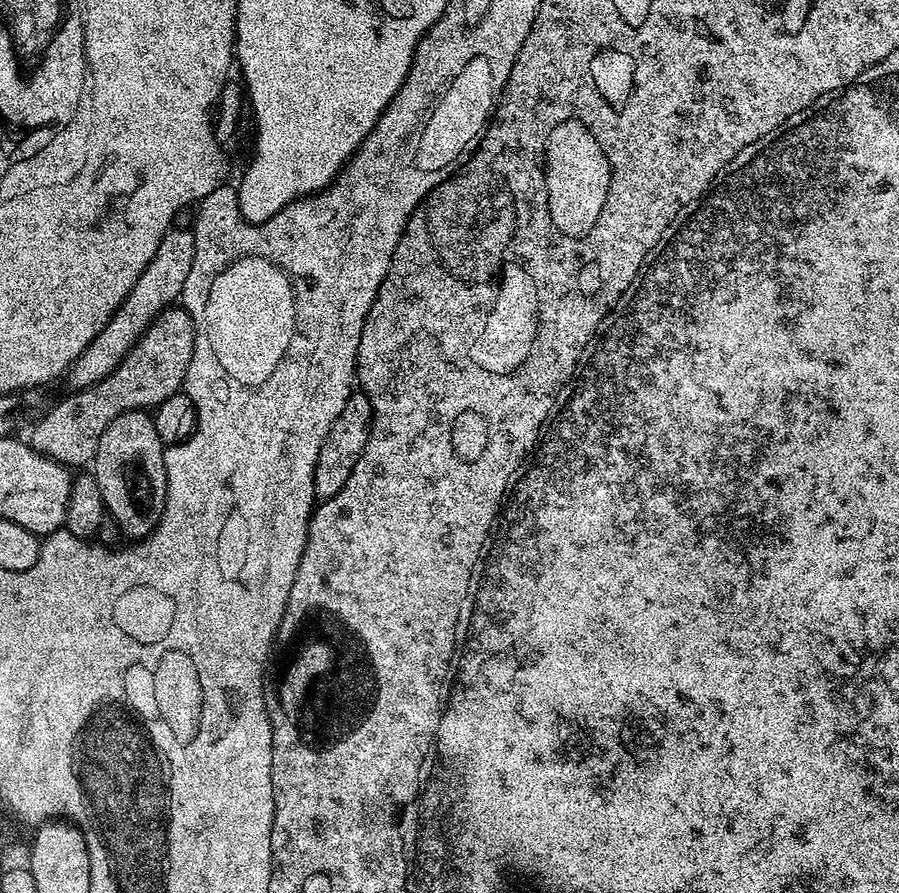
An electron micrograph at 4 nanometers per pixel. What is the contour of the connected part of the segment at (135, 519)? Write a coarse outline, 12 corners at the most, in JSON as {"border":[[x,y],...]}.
{"border":[[147,411],[98,438],[90,475],[129,541],[166,506],[166,445]]}

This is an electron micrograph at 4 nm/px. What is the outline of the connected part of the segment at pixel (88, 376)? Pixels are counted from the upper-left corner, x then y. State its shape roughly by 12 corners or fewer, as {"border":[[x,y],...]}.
{"border":[[169,229],[110,323],[68,372],[104,380],[183,295],[191,229]]}

